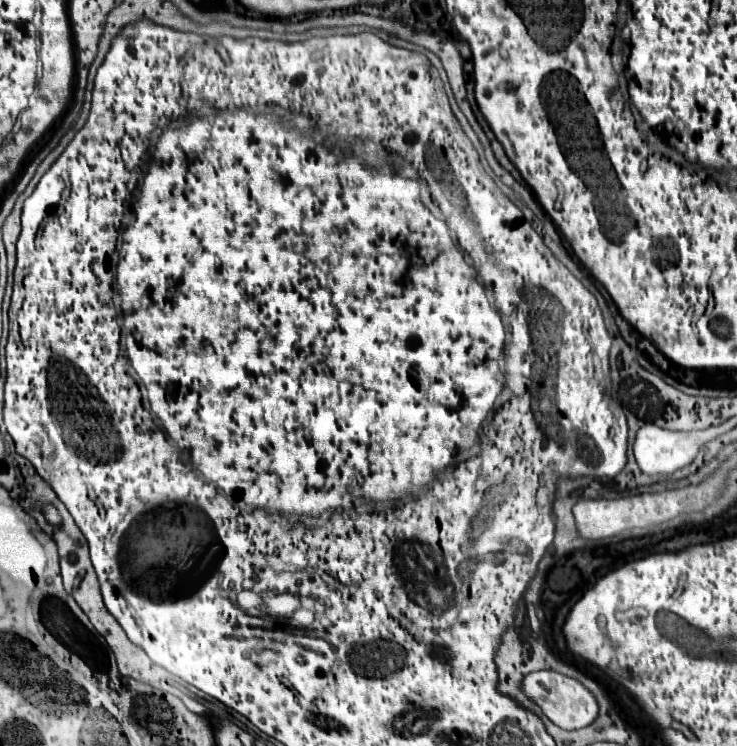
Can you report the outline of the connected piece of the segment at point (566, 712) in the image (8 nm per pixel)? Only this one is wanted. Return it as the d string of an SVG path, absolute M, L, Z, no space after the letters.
M553 670L531 672L529 676L525 676L525 680L521 680L519 688L525 692L525 696L531 702L535 702L541 708L541 714L545 718L549 718L555 726L559 726L563 730L585 728L597 718L599 708L597 708L597 702L593 698L593 694L583 684L579 684L577 680L567 678L559 672L553 672Z

